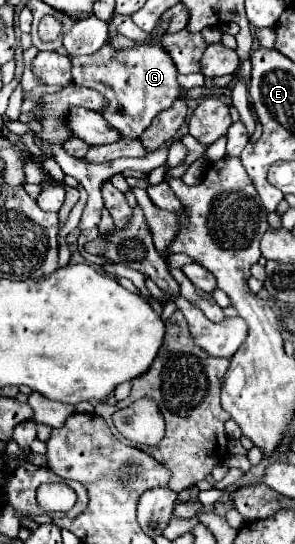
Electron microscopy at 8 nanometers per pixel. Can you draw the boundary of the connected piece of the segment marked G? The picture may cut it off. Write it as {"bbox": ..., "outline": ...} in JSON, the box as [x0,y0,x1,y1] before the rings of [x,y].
{"bbox":[73,21,181,139],"outline":[[[157,21],[149,39],[137,41],[133,49],[113,49],[113,45],[105,43],[97,53],[73,57],[73,83],[85,85],[89,89],[99,91],[107,101],[107,109],[101,113],[113,129],[117,129],[123,137],[137,139],[157,117],[157,113],[169,109],[173,101],[181,97],[177,83],[177,67],[169,53],[165,53],[161,39],[167,33],[167,23]]]}

